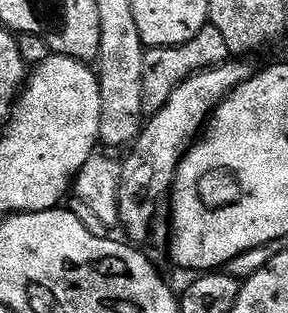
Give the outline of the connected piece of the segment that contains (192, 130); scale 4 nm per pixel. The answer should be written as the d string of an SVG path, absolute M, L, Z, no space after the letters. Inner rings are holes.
M226 60L219 66L212 66L209 70L200 70L198 74L192 74L175 92L171 92L171 100L159 108L142 125L141 134L137 141L132 143L129 155L124 155L123 165L121 167L121 187L119 188L119 216L121 217L120 229L125 229L124 237L133 244L145 244L153 234L153 229L157 226L157 217L161 210L166 209L167 203L171 197L173 181L177 175L177 169L181 159L185 156L185 151L193 145L195 139L204 131L214 109L221 103L221 99L226 98L233 91L235 86L245 82L253 77L254 67L249 67L245 60Z

